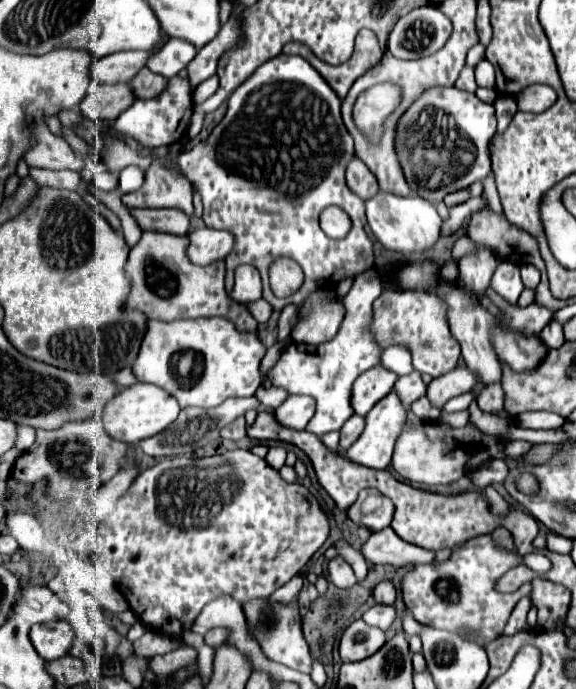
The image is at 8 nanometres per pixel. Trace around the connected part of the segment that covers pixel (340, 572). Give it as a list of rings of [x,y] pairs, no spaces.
[[[339,554],[329,562],[329,576],[337,588],[351,588],[353,584],[357,584],[353,568]]]

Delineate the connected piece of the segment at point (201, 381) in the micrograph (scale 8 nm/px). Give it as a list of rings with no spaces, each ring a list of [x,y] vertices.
[[[197,318],[197,320],[149,320],[145,340],[139,348],[137,360],[131,364],[131,370],[139,382],[155,384],[167,390],[173,398],[177,398],[181,408],[199,406],[213,408],[223,404],[229,398],[245,398],[253,396],[261,384],[259,362],[265,356],[265,346],[253,332],[239,332],[235,324],[227,318]]]

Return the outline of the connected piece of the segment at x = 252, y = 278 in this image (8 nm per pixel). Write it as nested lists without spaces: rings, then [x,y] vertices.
[[[241,265],[235,270],[235,288],[229,294],[239,302],[253,302],[261,298],[261,276],[257,268],[251,265]]]

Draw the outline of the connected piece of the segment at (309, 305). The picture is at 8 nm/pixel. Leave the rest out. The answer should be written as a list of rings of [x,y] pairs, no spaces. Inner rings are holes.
[[[317,290],[303,304],[299,304],[299,320],[291,338],[305,344],[323,344],[337,334],[343,316],[343,304],[329,300],[323,290]]]

